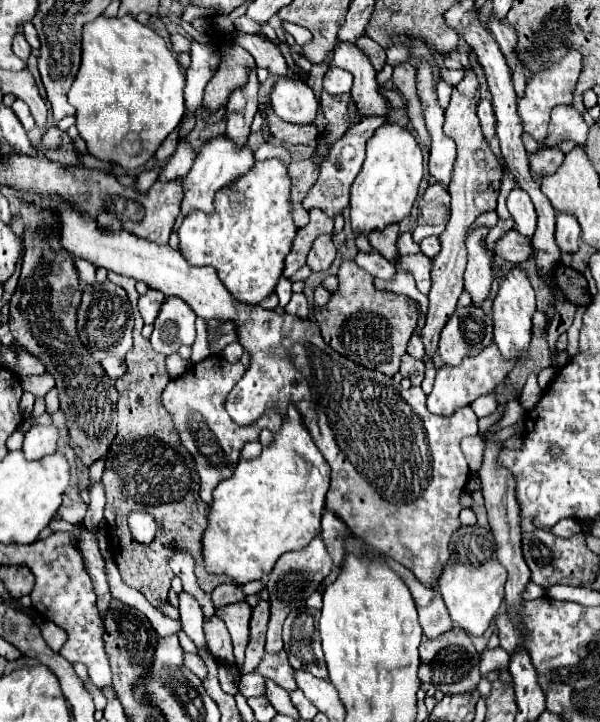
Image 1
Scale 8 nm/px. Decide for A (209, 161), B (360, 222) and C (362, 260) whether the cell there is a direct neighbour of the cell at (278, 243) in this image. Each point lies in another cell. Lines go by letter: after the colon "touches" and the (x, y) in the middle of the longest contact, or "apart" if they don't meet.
A: touches (219, 190)
B: apart
C: apart

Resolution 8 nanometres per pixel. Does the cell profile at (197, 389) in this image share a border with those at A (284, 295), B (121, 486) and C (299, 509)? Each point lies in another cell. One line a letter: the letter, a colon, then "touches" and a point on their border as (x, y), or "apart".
A: apart
B: touches (183, 445)
C: touches (221, 480)

